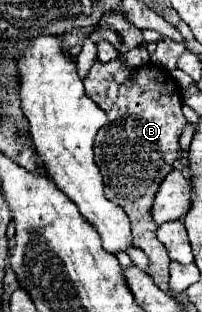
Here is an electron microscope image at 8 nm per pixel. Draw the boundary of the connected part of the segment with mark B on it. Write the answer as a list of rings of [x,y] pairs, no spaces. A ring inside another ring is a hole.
[[[117,56],[111,62],[95,60],[87,76],[83,78],[89,98],[97,102],[107,114],[107,124],[99,130],[95,140],[95,162],[103,174],[105,194],[111,202],[119,204],[131,218],[133,244],[149,256],[149,274],[161,290],[167,292],[169,282],[169,256],[165,246],[155,238],[157,224],[149,214],[149,206],[161,178],[169,174],[173,162],[181,156],[179,136],[183,132],[185,116],[181,112],[181,92],[171,74],[155,64],[131,68]],[[119,70],[129,70],[129,78],[123,84],[115,82]]]

